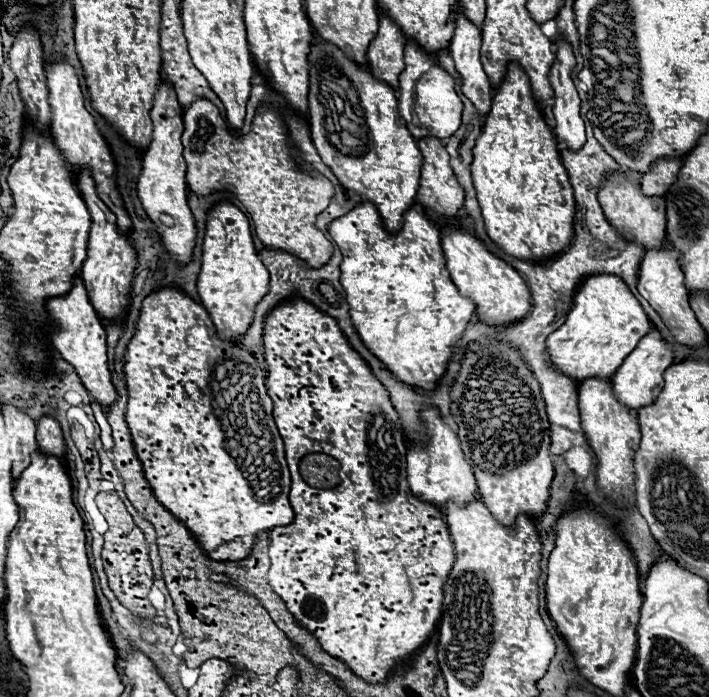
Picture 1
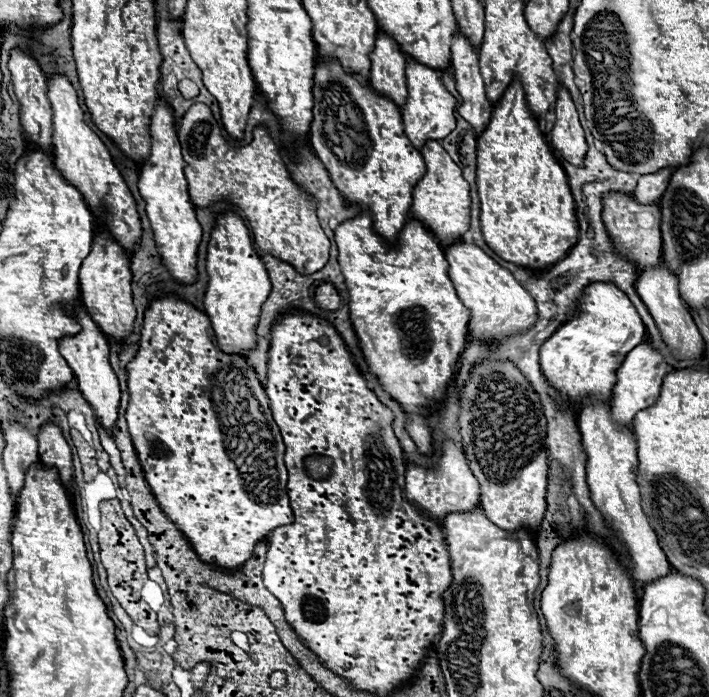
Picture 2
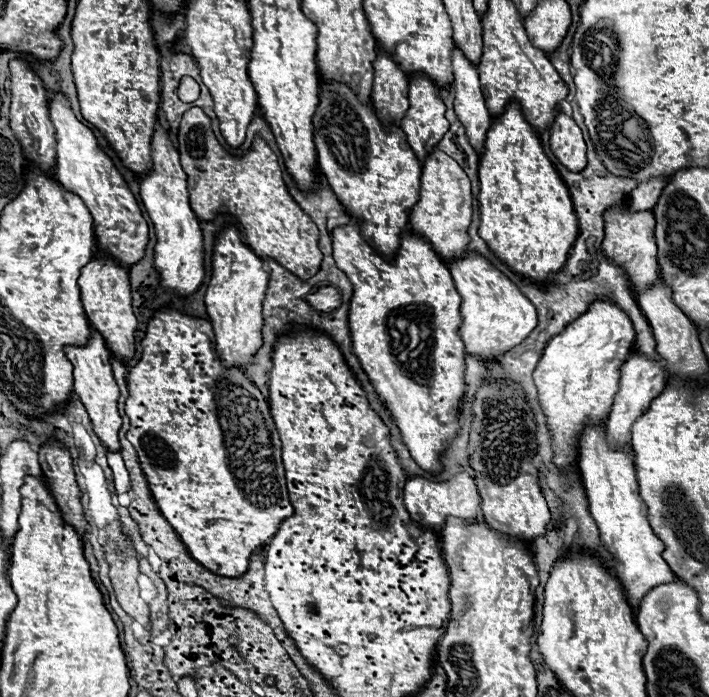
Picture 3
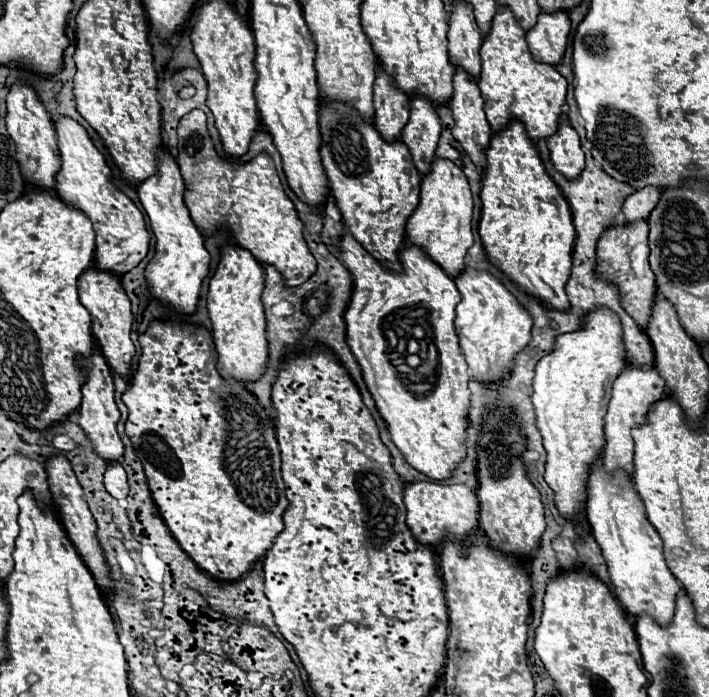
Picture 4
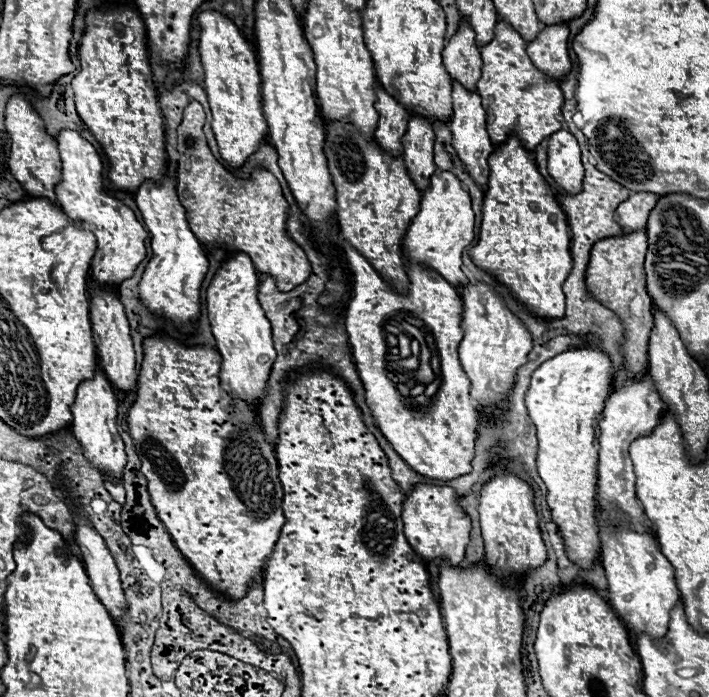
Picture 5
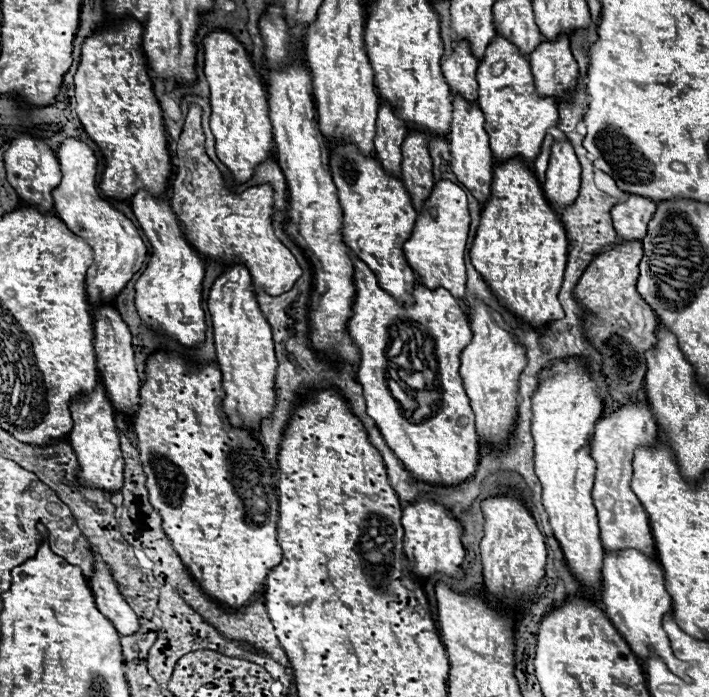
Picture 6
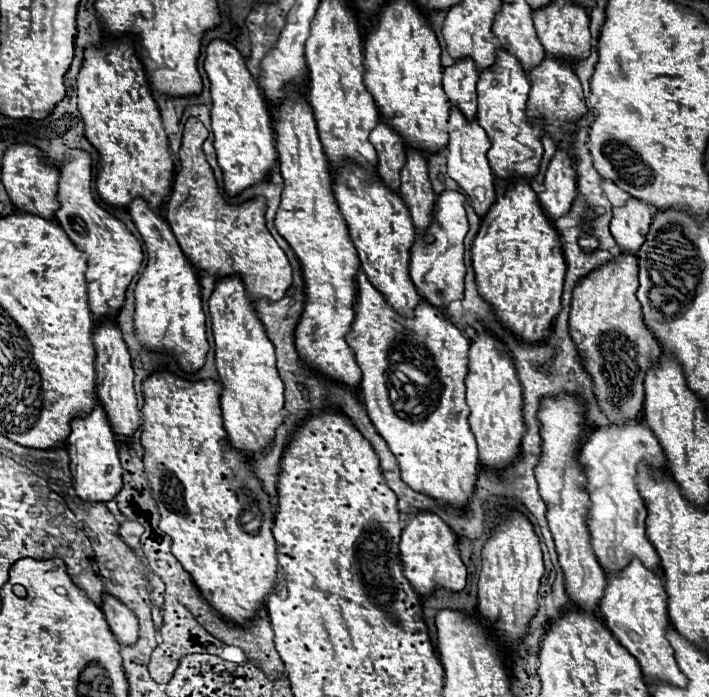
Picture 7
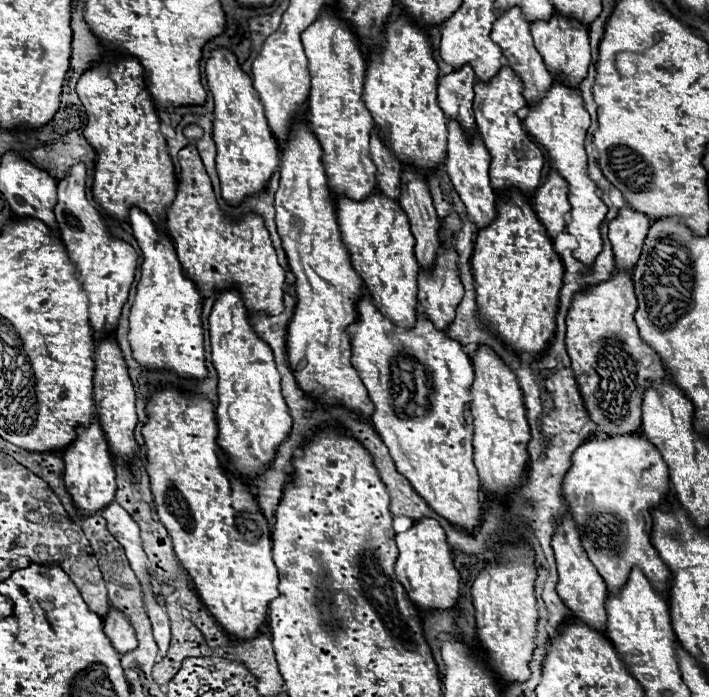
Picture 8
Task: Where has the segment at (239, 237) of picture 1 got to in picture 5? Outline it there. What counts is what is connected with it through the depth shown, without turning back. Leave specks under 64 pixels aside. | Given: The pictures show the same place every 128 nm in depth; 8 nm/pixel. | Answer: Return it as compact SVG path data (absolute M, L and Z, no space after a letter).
M236 254L220 266L206 290L206 304L212 334L222 356L222 388L228 390L234 400L244 400L250 406L258 406L262 394L266 392L276 350L272 346L270 322L258 304L258 274L246 254Z

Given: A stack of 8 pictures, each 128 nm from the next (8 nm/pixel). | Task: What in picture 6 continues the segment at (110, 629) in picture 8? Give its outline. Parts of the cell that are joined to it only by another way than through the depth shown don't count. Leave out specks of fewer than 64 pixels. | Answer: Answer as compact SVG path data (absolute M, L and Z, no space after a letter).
M98 556L94 562L94 568L96 570L94 570L94 576L90 578L90 588L96 598L98 610L116 626L120 636L130 636L130 634L138 632L138 628L140 628L138 616L122 598L116 582L110 576L110 570Z

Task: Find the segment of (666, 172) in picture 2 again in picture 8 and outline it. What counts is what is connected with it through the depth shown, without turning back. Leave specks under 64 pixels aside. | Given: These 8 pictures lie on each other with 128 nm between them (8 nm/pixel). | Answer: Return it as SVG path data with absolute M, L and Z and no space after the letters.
M628 206L620 208L620 214L610 222L608 240L612 242L612 252L618 270L634 268L640 258L650 224L652 222L644 214L634 212Z

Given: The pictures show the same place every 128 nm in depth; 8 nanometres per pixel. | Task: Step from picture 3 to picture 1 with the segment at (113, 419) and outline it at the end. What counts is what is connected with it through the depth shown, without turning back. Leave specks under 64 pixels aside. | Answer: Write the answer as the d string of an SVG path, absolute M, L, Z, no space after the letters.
M74 278L74 286L66 298L50 298L46 304L50 310L50 320L52 320L52 346L60 352L60 356L74 366L78 376L82 378L82 384L90 392L92 400L104 406L108 410L116 398L118 392L112 384L112 374L108 370L108 358L106 358L106 332L102 326L102 320L96 316L88 296L86 288L82 286L82 278Z

